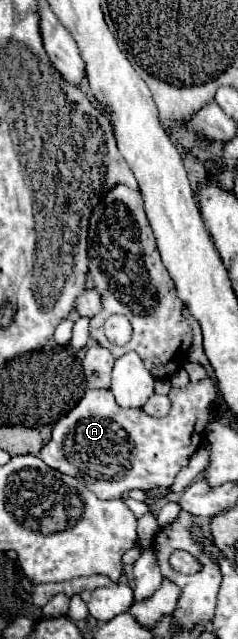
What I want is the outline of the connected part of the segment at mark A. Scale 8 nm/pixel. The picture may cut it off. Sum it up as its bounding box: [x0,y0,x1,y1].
[38,378,218,500]

